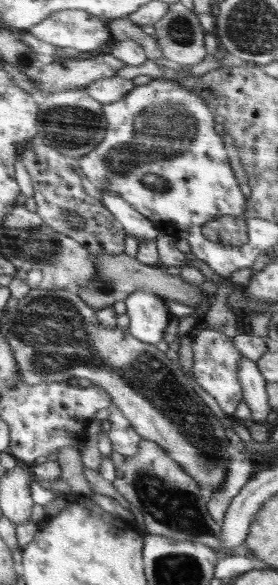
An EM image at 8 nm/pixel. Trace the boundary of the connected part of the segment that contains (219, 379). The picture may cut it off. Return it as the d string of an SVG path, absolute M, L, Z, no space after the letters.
M213 329L202 330L192 341L193 375L195 381L217 401L221 411L233 413L242 400L242 387L238 378L238 363L242 353L233 345L233 338Z

